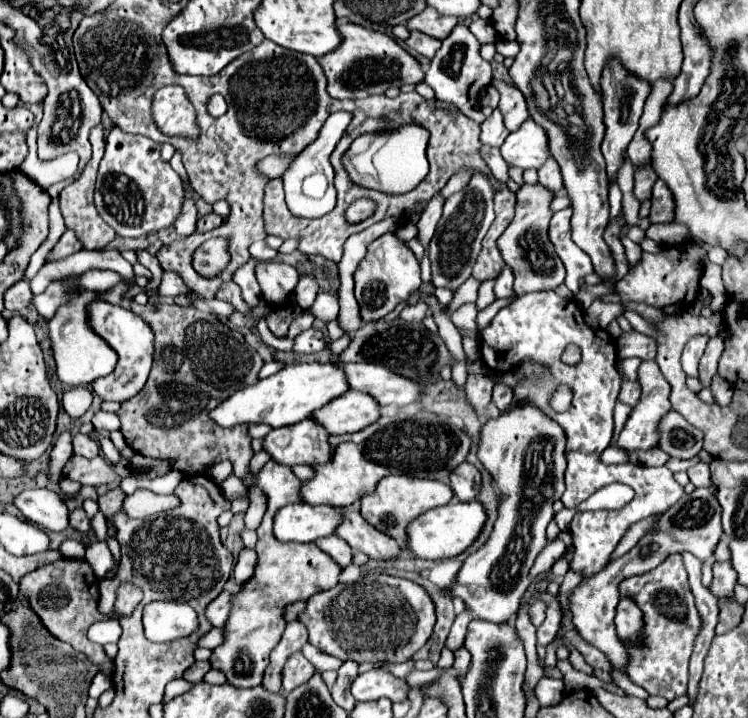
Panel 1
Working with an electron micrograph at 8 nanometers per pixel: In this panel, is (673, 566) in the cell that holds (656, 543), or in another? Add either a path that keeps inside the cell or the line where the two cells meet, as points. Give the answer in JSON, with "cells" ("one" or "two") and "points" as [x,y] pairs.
{"cells":"two","points":[[619,596],[618,587],[621,582],[653,570],[671,554],[682,553]]}

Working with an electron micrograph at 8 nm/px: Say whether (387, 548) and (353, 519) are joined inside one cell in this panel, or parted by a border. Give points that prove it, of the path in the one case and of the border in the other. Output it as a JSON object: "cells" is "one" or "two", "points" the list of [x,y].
{"cells":"one","points":[[367,536]]}

